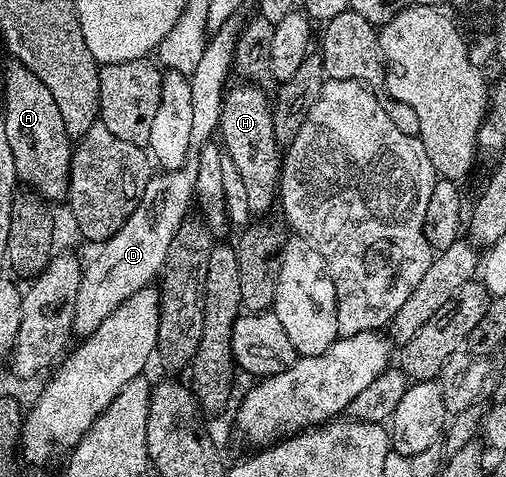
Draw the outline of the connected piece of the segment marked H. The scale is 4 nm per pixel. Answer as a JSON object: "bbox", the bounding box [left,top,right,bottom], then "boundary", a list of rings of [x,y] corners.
{"bbox":[218,83,282,214],"boundary":[[[236,83],[224,93],[218,140],[226,158],[234,162],[234,167],[242,177],[246,198],[250,201],[250,210],[254,214],[268,214],[271,213],[268,211],[272,207],[275,209],[278,204],[282,163],[282,148],[274,138],[270,96],[265,89],[257,88],[254,84]]]}

